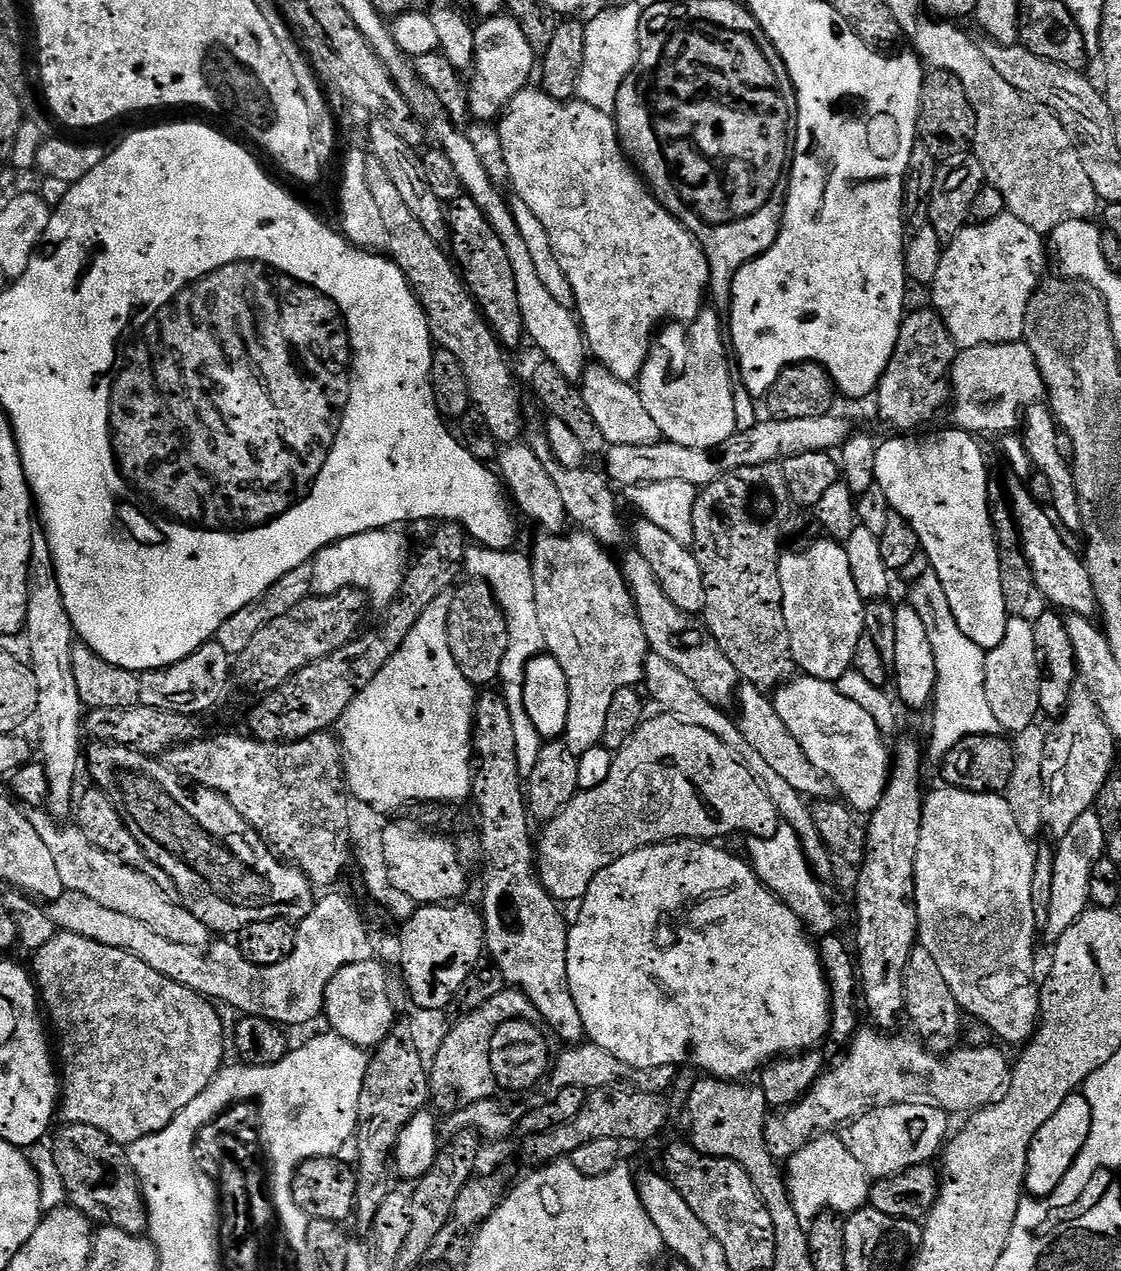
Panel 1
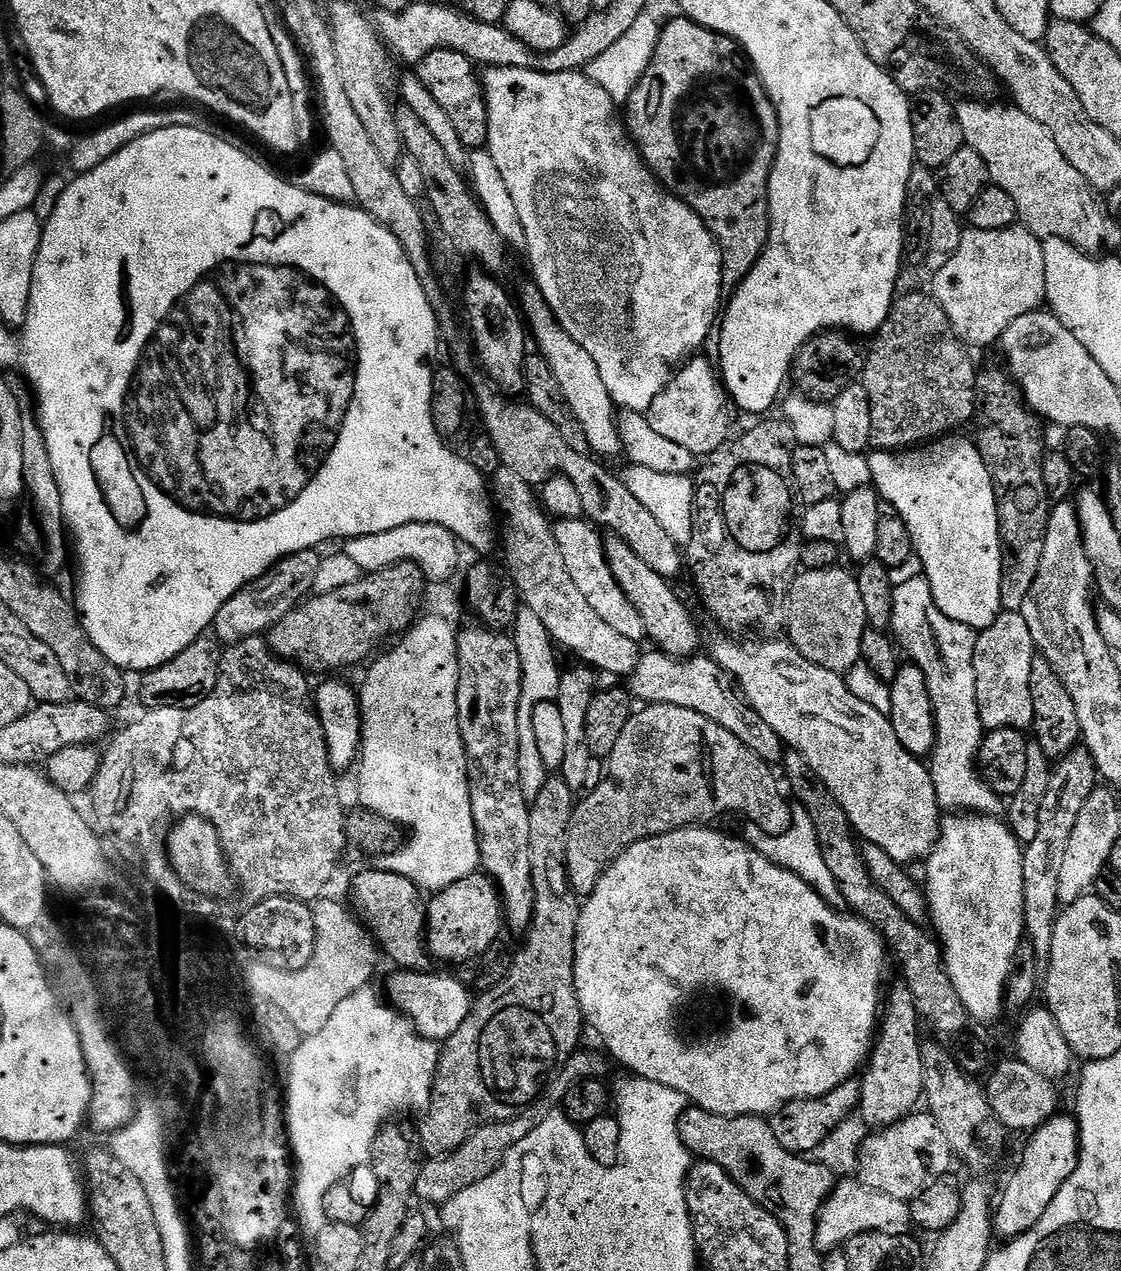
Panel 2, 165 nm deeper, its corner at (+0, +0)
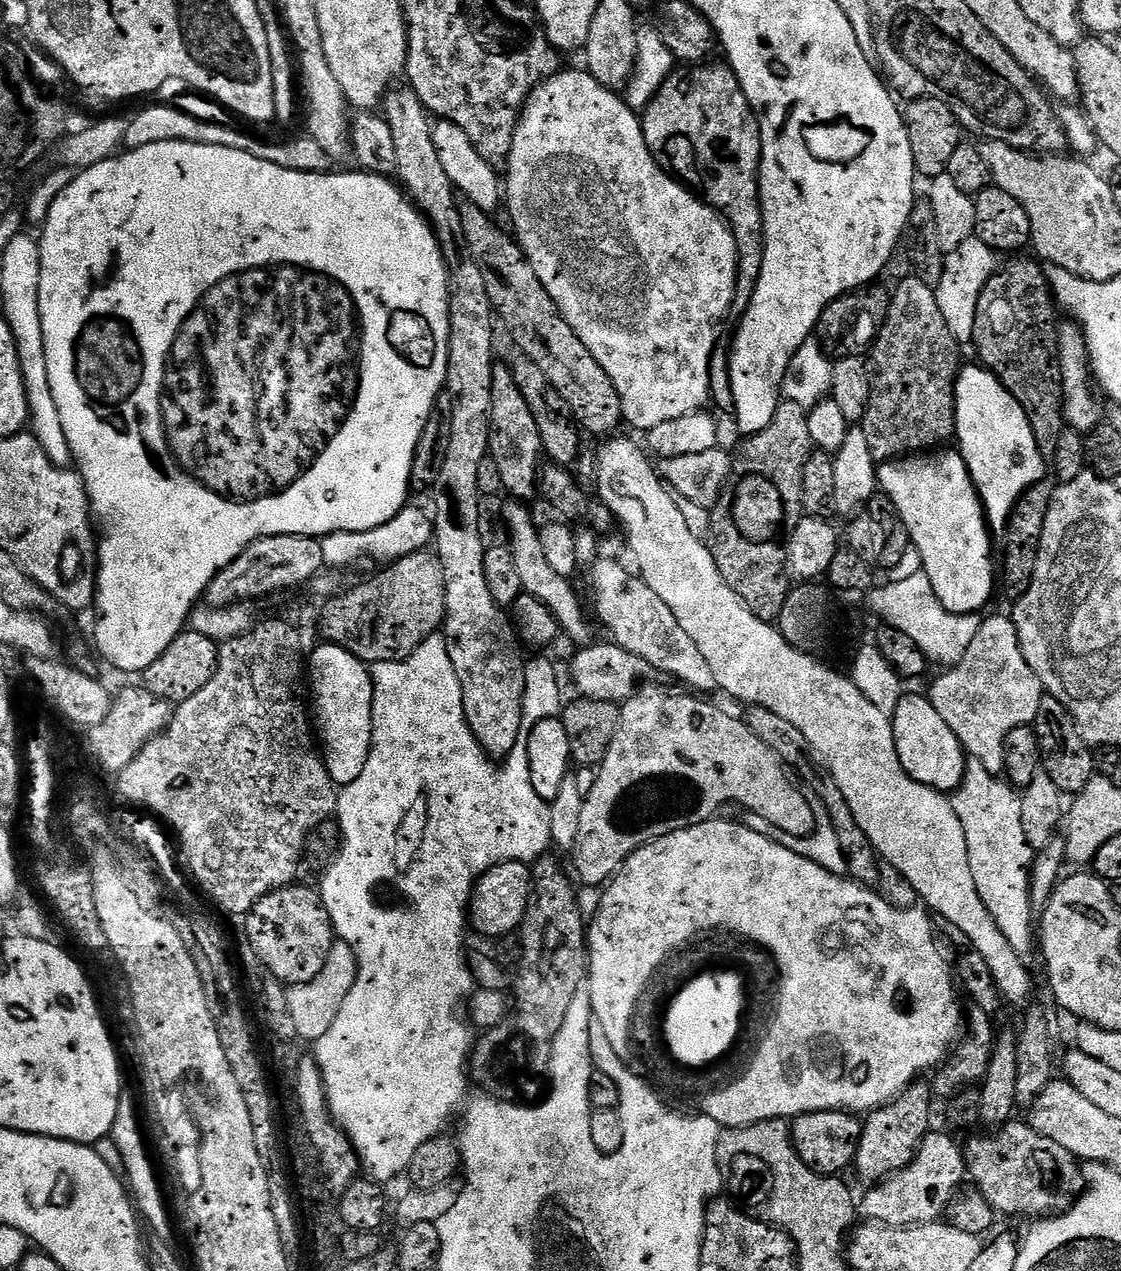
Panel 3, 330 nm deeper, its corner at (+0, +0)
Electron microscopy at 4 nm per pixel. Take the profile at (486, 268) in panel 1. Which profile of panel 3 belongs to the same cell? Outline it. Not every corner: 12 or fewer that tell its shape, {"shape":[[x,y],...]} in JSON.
{"shape":[[507,363],[492,366],[488,455],[513,501],[537,499],[544,456]]}

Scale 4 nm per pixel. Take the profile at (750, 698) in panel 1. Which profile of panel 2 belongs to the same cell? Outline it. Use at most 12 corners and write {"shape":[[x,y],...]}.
{"shape":[[704,654],[641,655],[630,691],[694,710],[767,764],[784,741]]}

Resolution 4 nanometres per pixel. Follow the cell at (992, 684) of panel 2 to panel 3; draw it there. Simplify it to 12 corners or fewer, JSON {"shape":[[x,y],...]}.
{"shape":[[1011,615],[926,692],[971,759],[1004,771],[1006,734],[1045,696]]}

